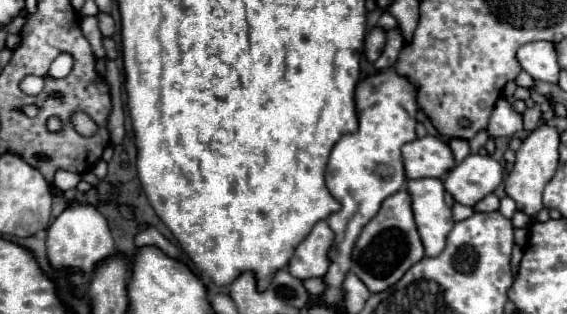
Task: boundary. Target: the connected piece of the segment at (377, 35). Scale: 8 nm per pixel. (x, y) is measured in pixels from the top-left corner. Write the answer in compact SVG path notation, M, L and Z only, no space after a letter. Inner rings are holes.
M373 29L365 39L365 57L367 57L367 61L369 63L377 61L377 51L381 55L383 47L385 47L385 31L383 29Z

